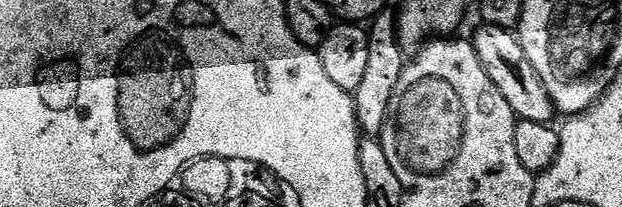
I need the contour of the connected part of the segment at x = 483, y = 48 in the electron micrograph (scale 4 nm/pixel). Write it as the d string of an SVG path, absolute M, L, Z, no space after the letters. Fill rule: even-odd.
M481 25L481 30L470 38L473 48L478 52L482 64L486 68L486 76L494 80L494 88L506 96L506 104L510 104L517 119L526 122L551 123L558 111L548 100L548 93L540 83L538 72L534 72L534 64L526 60L526 52L522 48L519 37L513 31L504 30L500 26Z

